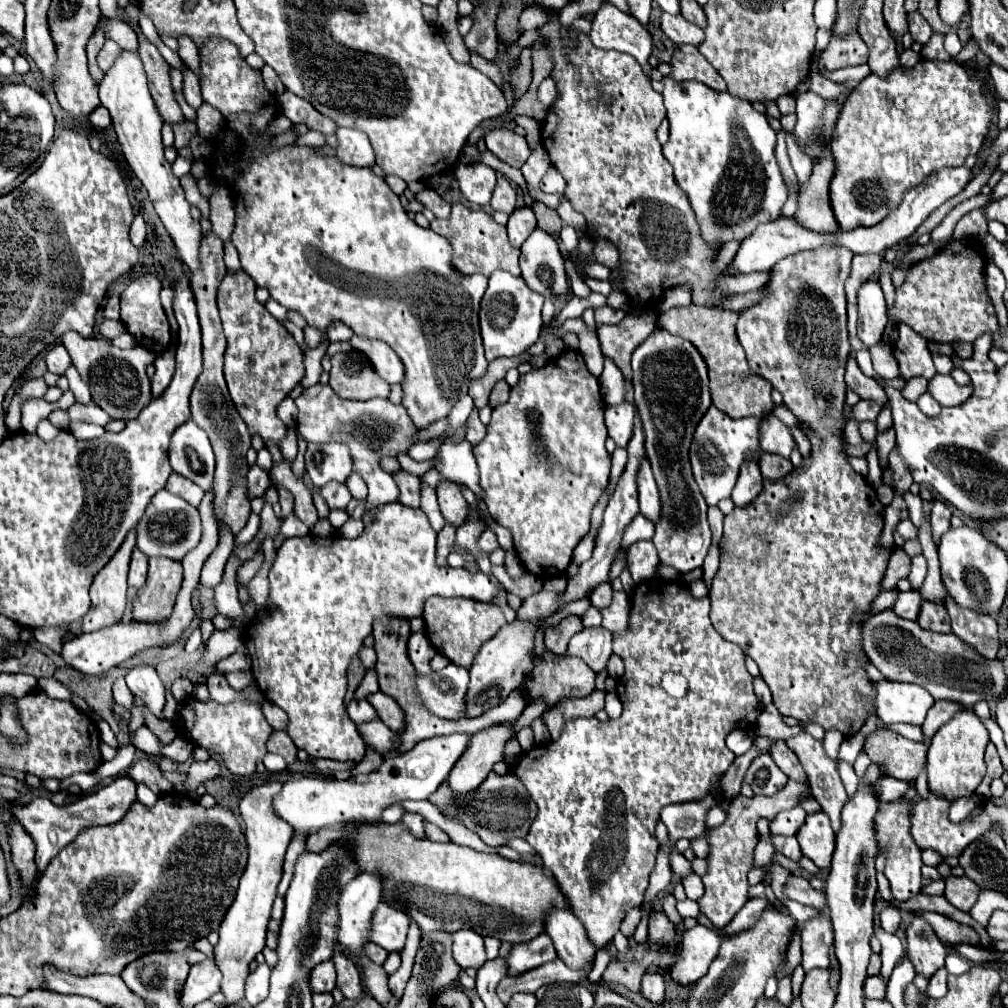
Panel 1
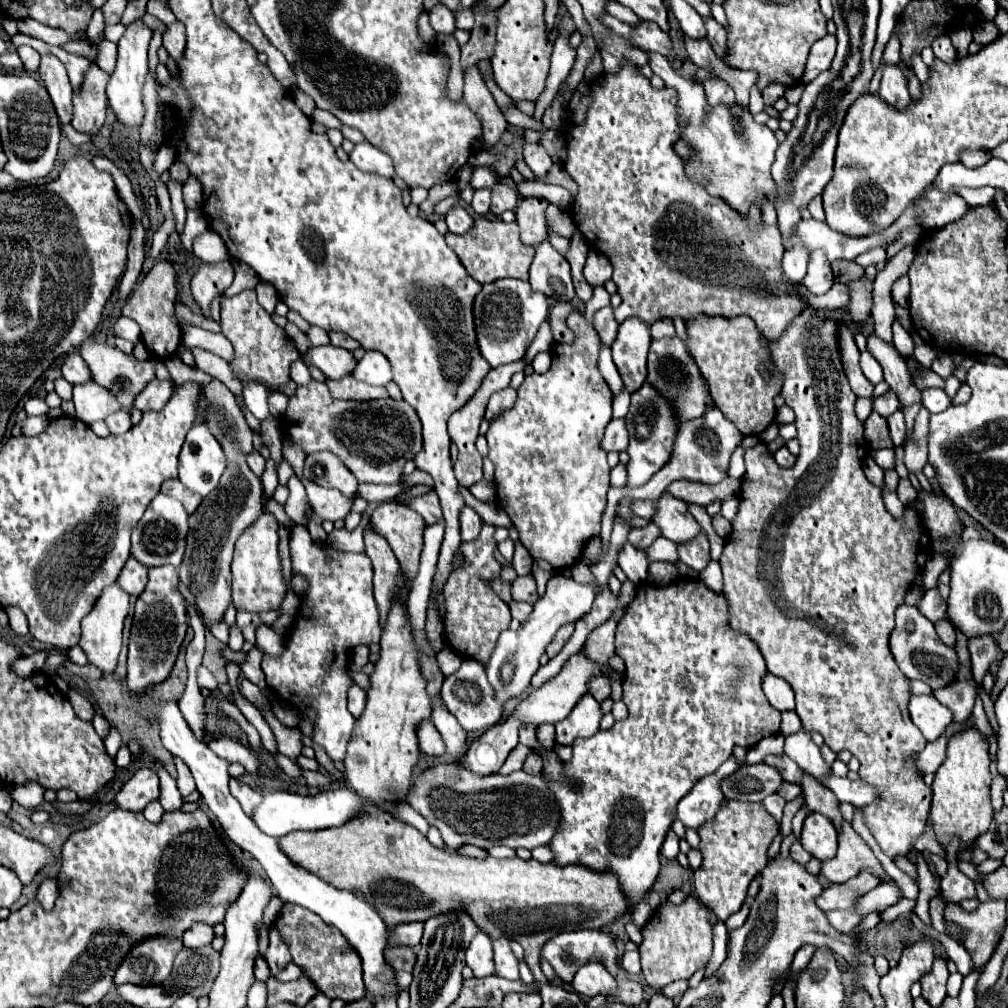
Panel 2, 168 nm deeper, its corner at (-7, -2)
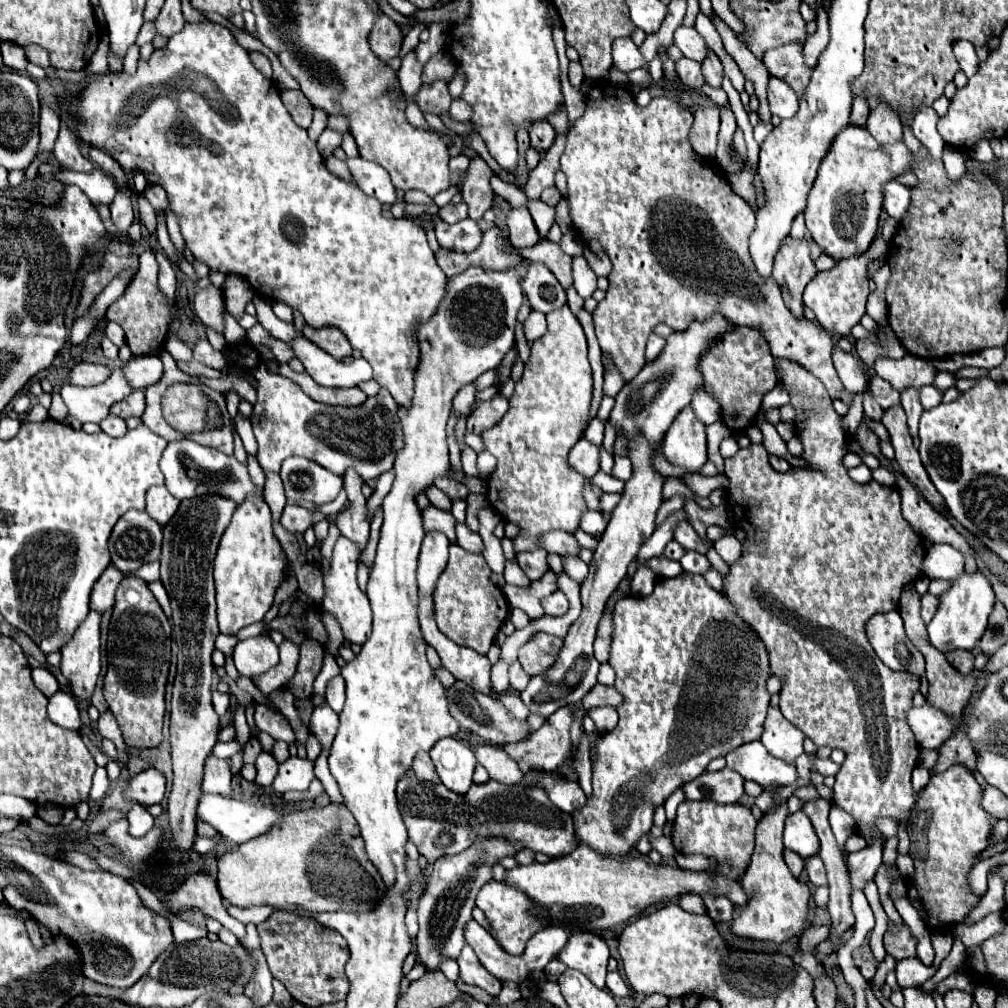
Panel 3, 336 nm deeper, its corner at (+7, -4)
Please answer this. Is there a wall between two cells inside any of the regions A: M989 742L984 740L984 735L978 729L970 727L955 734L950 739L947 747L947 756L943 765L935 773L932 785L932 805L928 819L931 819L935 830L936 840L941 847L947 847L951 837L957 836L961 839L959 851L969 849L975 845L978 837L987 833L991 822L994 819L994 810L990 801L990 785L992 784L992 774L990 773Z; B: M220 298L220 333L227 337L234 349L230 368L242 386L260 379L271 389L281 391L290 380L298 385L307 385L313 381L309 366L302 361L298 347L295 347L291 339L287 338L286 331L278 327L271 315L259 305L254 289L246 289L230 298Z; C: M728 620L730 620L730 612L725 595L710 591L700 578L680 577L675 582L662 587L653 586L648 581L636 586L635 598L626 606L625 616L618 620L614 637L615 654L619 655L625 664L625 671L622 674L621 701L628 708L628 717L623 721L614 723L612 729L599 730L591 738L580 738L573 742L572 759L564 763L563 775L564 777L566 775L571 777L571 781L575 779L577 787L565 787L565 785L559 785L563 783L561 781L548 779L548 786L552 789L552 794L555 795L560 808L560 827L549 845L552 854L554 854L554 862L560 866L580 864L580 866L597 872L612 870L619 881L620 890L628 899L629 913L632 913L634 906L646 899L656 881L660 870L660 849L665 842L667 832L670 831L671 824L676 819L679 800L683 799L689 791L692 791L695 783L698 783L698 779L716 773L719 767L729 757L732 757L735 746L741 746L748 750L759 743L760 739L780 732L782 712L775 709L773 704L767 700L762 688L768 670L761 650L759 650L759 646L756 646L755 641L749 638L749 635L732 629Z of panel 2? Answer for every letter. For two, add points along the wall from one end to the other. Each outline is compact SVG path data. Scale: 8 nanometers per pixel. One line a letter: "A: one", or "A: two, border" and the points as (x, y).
A: one
B: two, border (301, 360), (298, 358), (288, 367), (290, 379)
C: one

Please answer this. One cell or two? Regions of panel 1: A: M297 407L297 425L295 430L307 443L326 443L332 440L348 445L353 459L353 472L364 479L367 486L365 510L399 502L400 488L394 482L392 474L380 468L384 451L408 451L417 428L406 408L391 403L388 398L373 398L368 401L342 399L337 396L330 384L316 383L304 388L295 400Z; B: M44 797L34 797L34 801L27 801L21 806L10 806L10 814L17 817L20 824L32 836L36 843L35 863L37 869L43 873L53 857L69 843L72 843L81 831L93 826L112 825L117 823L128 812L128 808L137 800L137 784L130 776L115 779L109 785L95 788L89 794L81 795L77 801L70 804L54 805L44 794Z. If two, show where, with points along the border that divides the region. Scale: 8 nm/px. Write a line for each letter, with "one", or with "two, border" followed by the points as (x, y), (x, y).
A: one
B: one

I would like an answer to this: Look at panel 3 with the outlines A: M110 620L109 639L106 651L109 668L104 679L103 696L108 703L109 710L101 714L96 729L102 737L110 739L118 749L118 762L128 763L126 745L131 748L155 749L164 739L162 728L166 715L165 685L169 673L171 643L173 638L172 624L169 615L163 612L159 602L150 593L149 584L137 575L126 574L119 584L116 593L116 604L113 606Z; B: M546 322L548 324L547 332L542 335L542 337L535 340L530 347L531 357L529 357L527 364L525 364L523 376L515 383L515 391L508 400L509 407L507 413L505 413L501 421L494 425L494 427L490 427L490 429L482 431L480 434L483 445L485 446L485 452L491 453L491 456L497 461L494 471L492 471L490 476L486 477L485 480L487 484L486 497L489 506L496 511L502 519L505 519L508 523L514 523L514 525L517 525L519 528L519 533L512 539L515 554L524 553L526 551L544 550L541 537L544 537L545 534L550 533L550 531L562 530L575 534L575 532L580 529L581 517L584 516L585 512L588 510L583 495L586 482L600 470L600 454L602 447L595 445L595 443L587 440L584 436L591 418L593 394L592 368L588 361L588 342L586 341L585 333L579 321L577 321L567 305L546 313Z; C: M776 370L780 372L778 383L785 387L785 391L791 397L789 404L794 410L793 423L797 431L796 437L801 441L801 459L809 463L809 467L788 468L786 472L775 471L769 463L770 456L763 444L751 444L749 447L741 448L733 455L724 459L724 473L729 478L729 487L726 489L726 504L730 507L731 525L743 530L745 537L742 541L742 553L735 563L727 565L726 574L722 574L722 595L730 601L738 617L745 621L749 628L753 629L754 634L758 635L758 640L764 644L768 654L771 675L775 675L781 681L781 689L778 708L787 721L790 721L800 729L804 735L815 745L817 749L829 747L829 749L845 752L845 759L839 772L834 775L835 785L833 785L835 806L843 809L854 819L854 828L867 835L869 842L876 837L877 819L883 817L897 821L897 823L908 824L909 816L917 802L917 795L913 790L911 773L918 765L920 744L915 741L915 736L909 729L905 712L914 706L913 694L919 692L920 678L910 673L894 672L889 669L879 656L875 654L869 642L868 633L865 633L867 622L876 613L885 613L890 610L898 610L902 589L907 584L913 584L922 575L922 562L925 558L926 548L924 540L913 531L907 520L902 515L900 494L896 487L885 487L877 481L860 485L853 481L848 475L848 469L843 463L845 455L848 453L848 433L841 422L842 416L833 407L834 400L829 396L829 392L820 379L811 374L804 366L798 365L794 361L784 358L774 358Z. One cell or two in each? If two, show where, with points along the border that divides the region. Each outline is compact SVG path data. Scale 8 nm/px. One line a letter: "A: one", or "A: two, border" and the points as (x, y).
A: two, border (109, 709), (118, 724), (122, 739), (126, 744)
B: two, border (584, 436), (570, 449), (567, 457), (568, 462), (588, 480)
C: one

